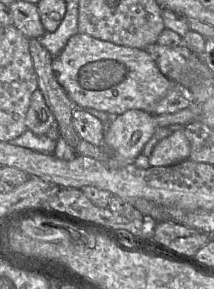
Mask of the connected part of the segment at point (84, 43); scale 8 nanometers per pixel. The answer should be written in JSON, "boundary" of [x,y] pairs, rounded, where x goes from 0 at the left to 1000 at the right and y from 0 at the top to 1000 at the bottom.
{"boundary":[[[407,118],[341,121],[285,183],[248,201],[243,235],[360,374],[435,374],[519,401],[607,377],[752,398],[818,391],[893,360],[874,318],[743,242],[682,173],[542,156]]]}

